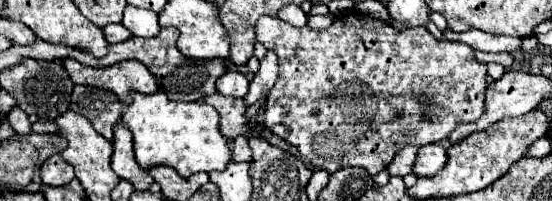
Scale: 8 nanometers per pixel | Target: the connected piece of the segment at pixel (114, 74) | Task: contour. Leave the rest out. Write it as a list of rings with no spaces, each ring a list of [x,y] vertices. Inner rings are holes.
[[[64,59],[64,69],[68,71],[70,79],[76,85],[92,85],[92,87],[102,87],[118,95],[120,99],[128,97],[128,91],[138,91],[138,93],[156,93],[156,77],[144,67],[140,61],[122,61],[110,67],[84,67],[76,63],[74,59]]]

